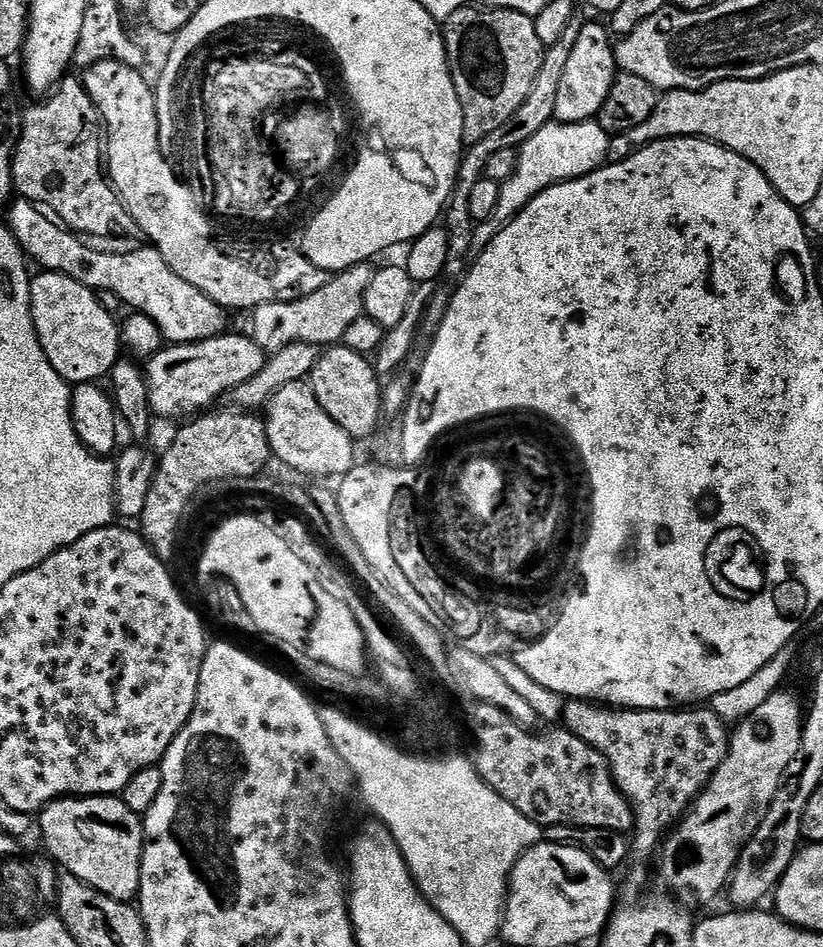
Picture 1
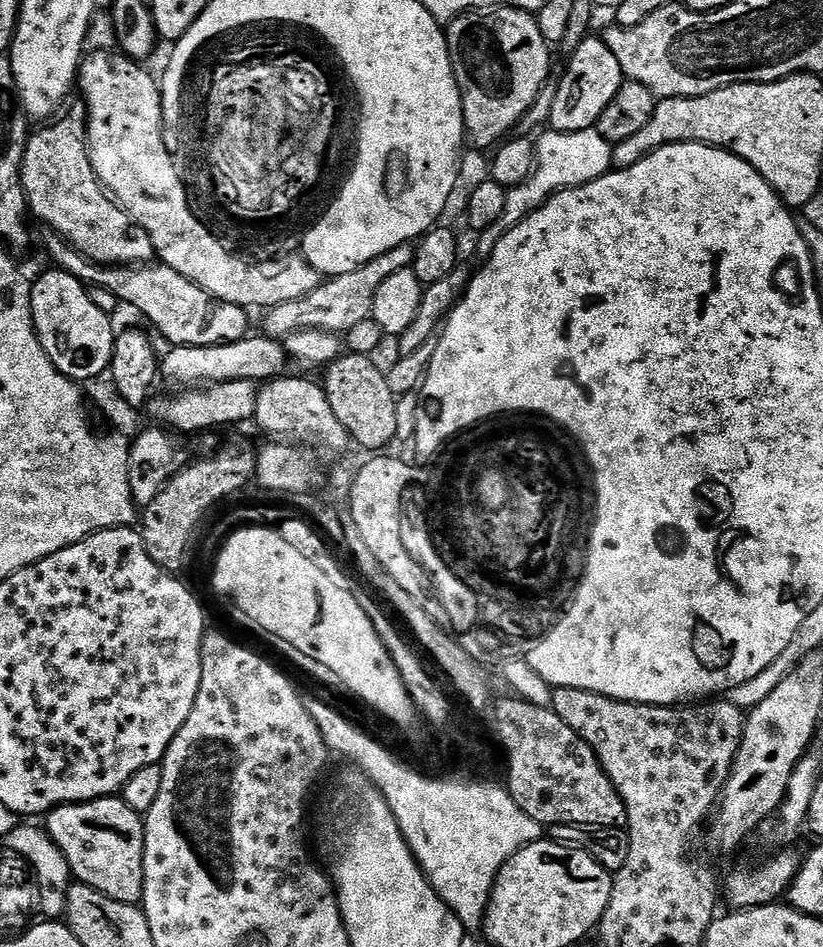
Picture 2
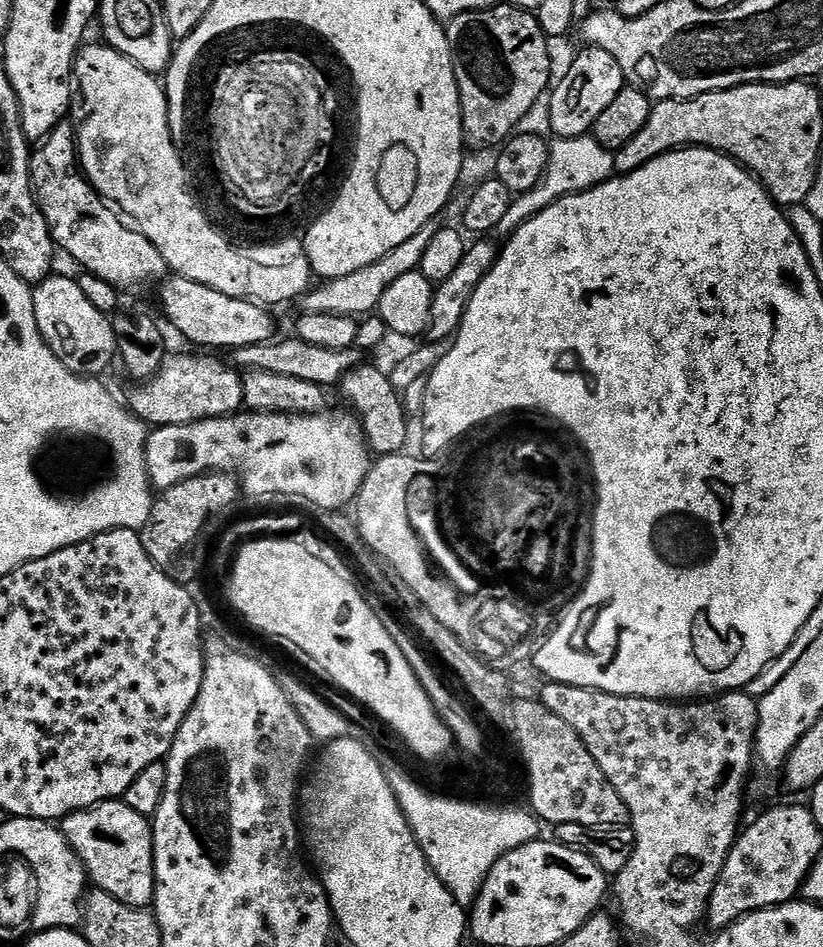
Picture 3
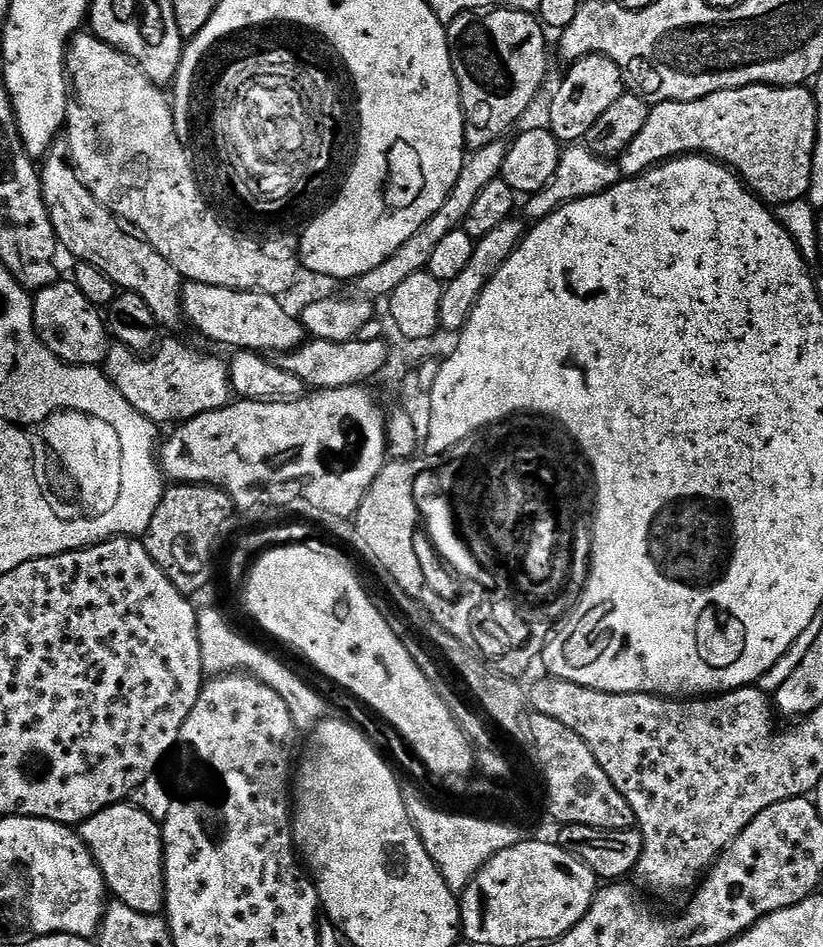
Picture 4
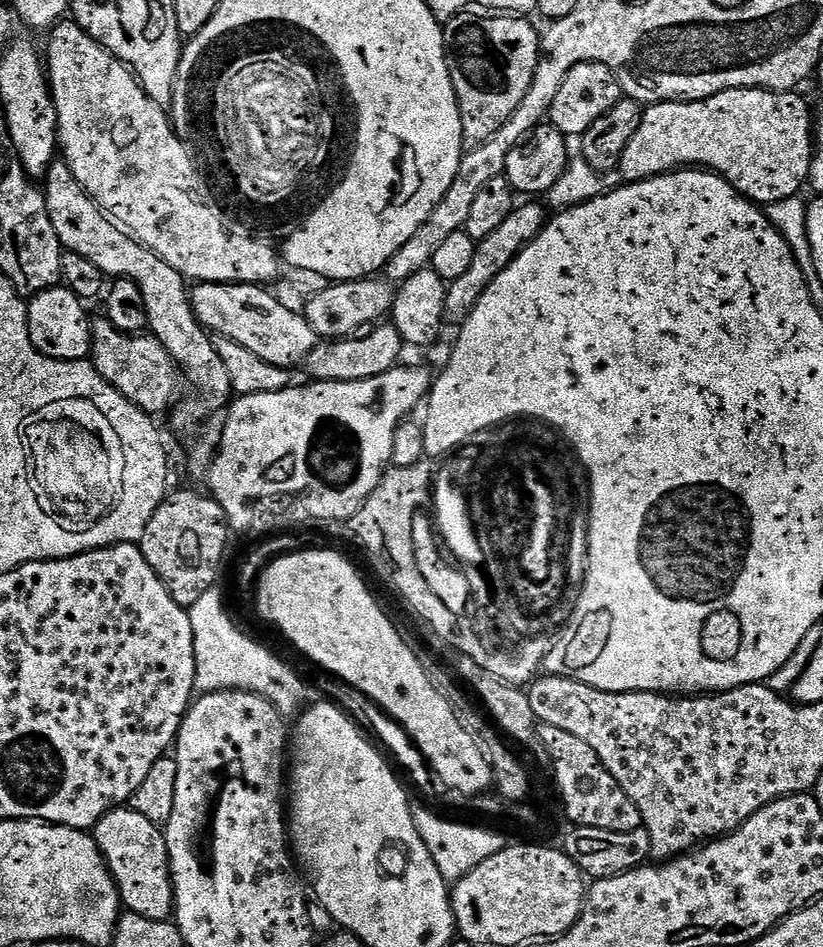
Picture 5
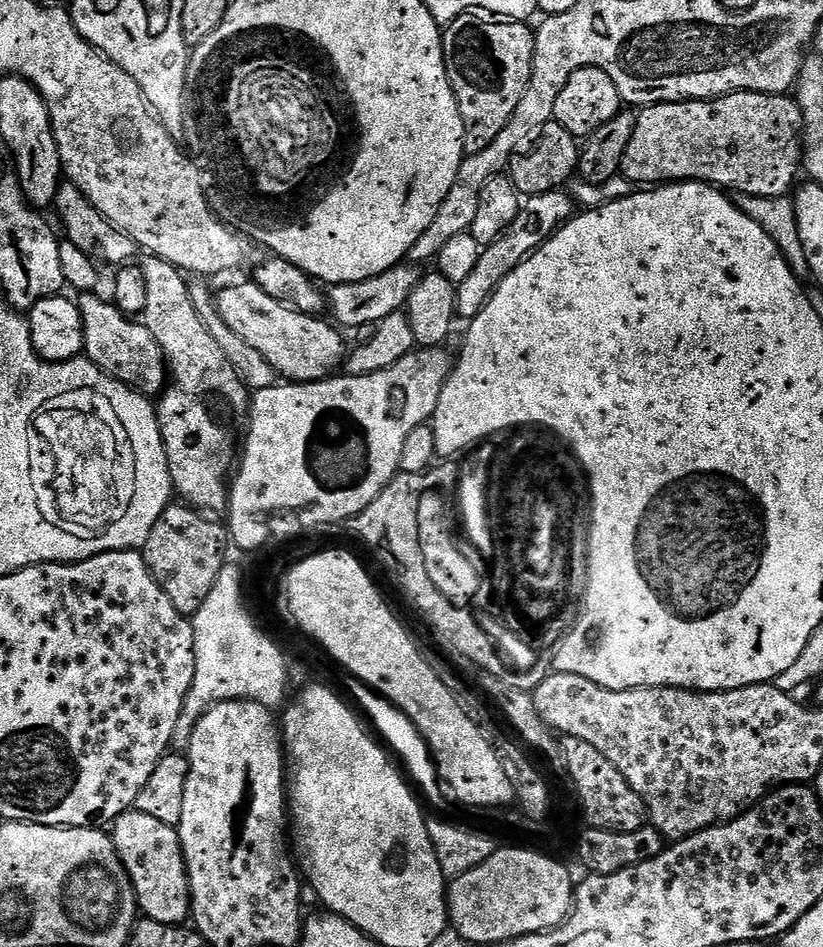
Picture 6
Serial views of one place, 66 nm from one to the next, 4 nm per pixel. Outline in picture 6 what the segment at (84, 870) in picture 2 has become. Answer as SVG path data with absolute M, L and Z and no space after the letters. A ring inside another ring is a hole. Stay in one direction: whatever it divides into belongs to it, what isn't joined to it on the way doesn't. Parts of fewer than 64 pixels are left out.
M129 810L122 813L111 825L110 835L116 847L118 858L128 875L129 885L136 892L137 909L147 919L154 922L183 925L189 919L192 910L192 895L190 894L190 882L182 854L179 831L176 828L166 826L166 822L158 822L158 818L150 818L150 814Z

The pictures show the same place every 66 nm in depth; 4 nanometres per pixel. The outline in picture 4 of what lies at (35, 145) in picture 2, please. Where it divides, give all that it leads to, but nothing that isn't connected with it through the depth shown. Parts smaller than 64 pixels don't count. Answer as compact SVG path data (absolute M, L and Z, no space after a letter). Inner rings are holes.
M53 147L43 157L38 168L42 194L59 247L63 251L65 248L70 255L77 256L77 261L98 266L102 274L106 274L116 283L117 289L133 292L142 298L158 325L178 323L182 320L185 286L178 270L174 270L174 266L170 266L170 262L166 262L166 258L158 254L158 250L154 250L154 246L150 246L147 240L122 226L109 208L96 201L94 194L90 194L90 190L81 182L75 168L65 156L63 147Z

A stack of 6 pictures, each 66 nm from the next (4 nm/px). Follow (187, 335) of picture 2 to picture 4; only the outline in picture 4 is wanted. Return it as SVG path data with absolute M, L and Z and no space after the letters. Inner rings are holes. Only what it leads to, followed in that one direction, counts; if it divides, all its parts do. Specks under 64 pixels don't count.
M185 283L182 312L202 335L216 344L225 344L228 350L247 350L261 354L279 354L289 352L304 343L306 330L295 315L292 316L280 305L281 301L275 296L267 296L261 292L239 292L233 288L210 286L209 284Z

